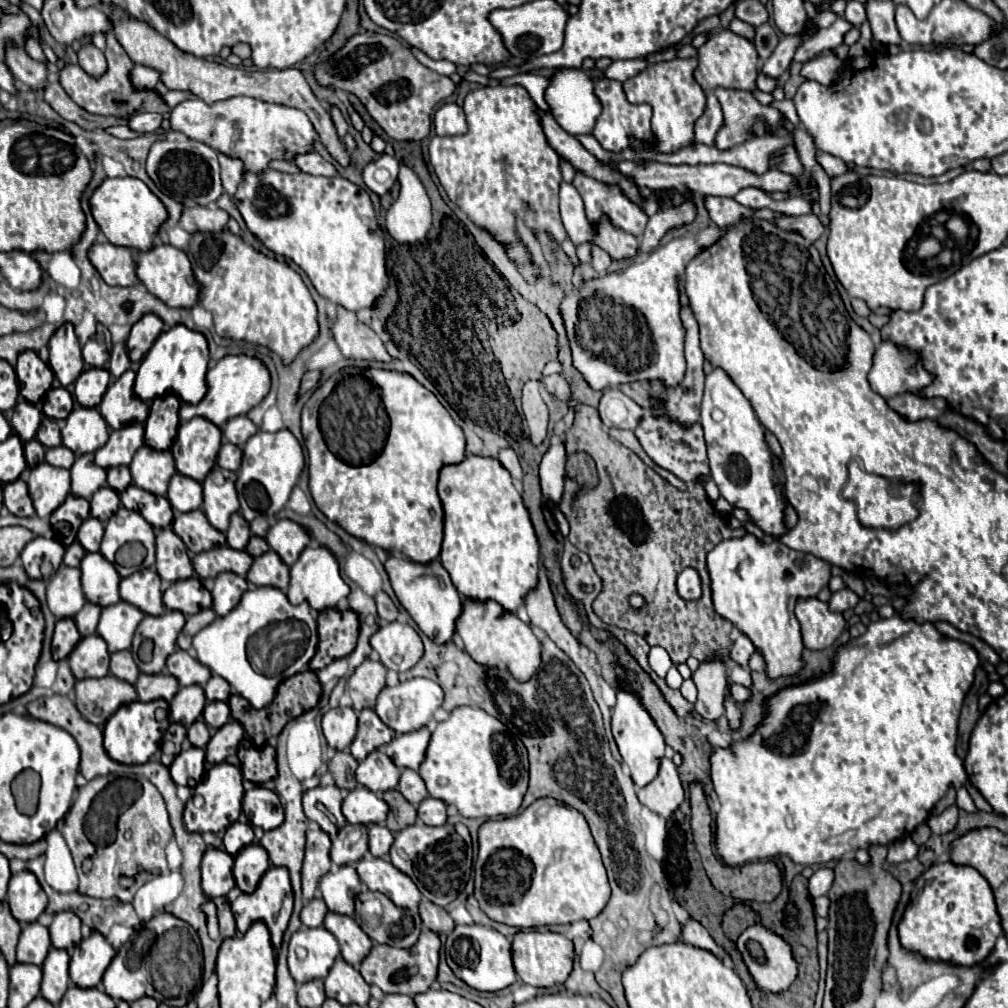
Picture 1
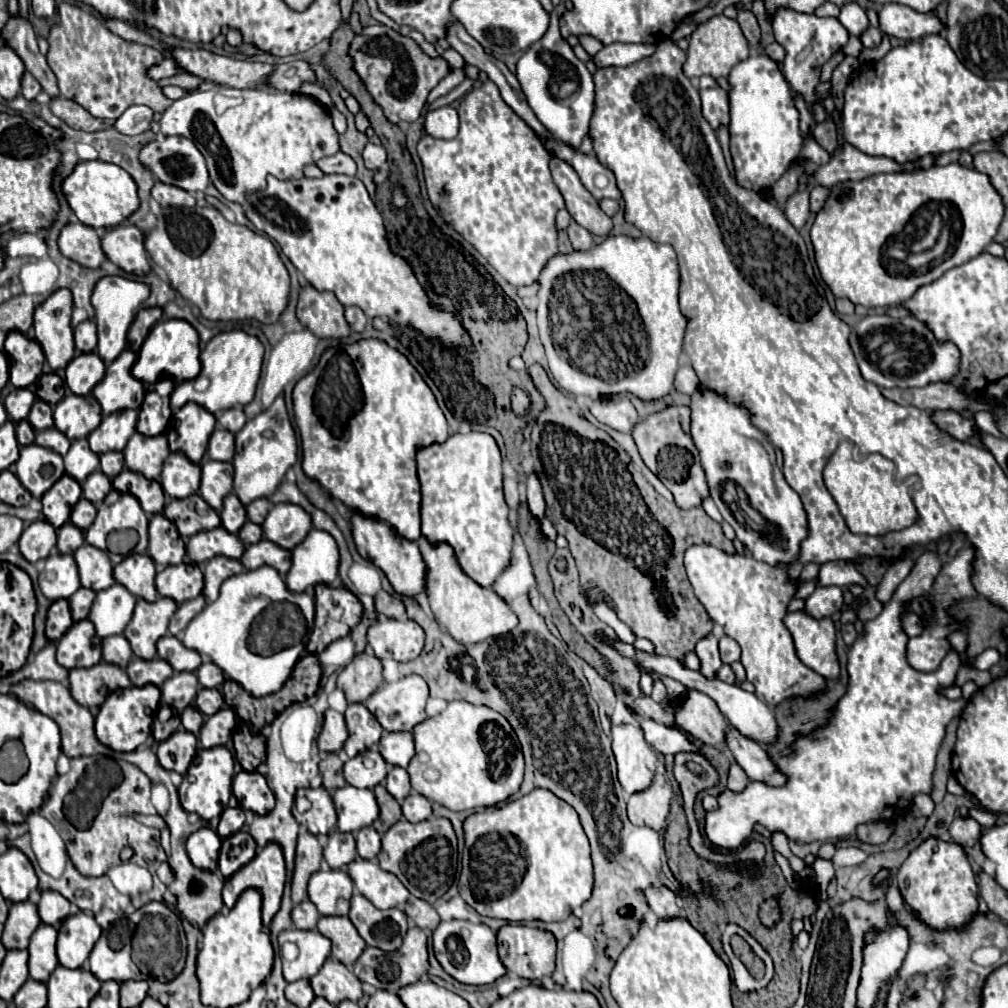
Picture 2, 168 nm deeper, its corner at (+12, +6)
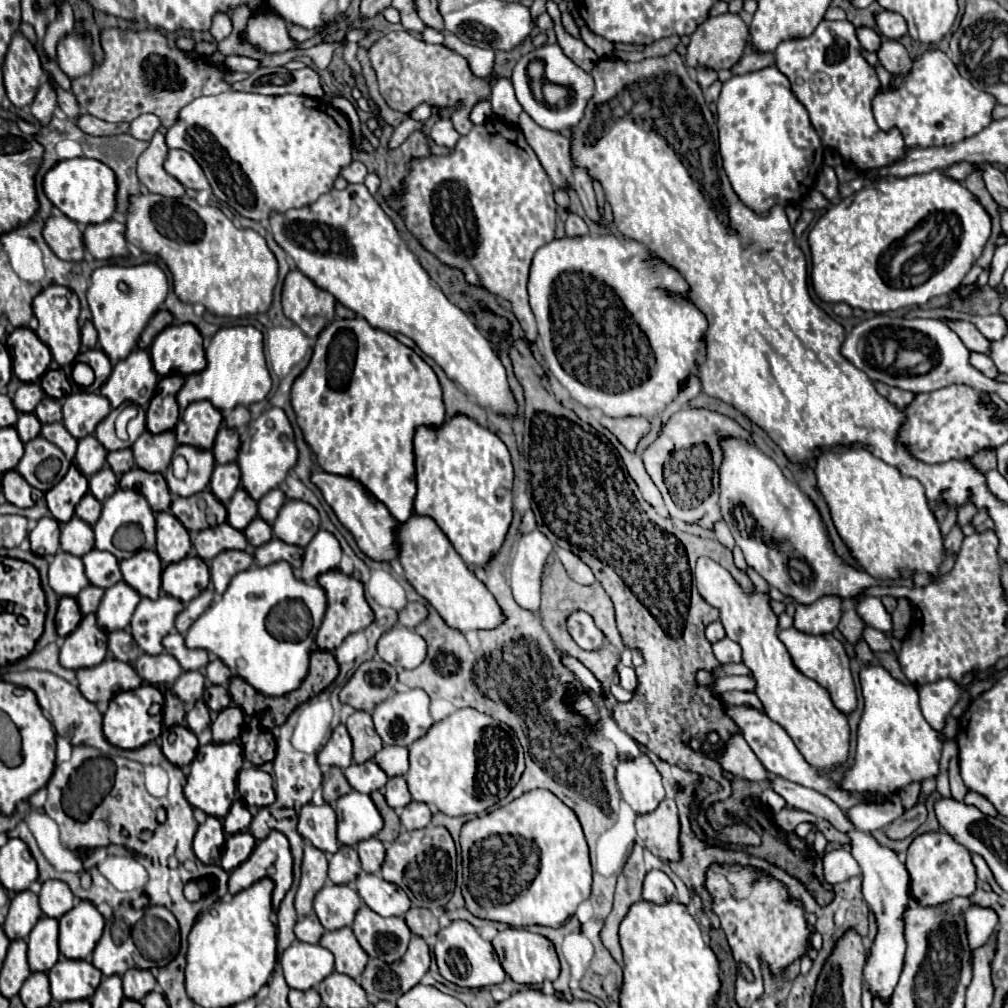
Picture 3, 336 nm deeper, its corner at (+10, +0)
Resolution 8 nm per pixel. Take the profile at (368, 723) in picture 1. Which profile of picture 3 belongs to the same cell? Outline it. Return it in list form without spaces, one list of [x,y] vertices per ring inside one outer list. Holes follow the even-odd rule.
[[[355,712],[347,720],[347,732],[353,740],[353,760],[355,764],[363,764],[371,760],[381,748],[381,738],[373,728],[373,720],[367,712]]]

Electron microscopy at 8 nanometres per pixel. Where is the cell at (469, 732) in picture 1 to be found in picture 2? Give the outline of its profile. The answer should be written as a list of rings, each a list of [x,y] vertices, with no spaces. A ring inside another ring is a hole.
[[[445,700],[445,702],[447,704],[437,714],[427,716],[421,724],[413,728],[417,752],[407,768],[413,790],[430,800],[432,811],[433,804],[441,804],[453,812],[481,806],[495,806],[511,798],[515,792],[519,792],[519,786],[523,782],[523,754],[509,722],[487,706],[473,706],[464,700]]]

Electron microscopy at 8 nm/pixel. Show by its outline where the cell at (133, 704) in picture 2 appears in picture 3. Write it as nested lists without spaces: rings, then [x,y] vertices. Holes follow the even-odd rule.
[[[143,684],[143,686],[137,688],[137,690],[121,692],[119,696],[115,696],[115,698],[109,702],[109,708],[107,708],[105,718],[103,718],[105,738],[107,738],[113,746],[125,748],[125,750],[139,748],[139,746],[145,746],[147,742],[155,740],[155,738],[161,734],[163,716],[161,716],[161,714],[151,716],[151,714],[147,712],[153,702],[163,704],[163,694],[161,694],[155,686],[151,686],[151,684]]]

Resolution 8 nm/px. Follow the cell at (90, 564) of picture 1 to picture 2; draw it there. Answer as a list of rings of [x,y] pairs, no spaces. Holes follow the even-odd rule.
[[[83,544],[81,548],[75,550],[73,558],[77,562],[83,588],[91,588],[91,590],[99,592],[99,590],[107,590],[115,584],[113,564],[109,562],[109,558],[103,550],[97,550],[95,546]]]

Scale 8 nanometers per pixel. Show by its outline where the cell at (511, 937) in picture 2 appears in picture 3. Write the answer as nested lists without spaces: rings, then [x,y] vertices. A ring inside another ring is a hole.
[[[507,928],[493,938],[493,948],[499,952],[499,960],[503,970],[513,982],[519,984],[541,984],[545,980],[557,980],[559,976],[559,958],[555,954],[553,944],[541,936],[533,934],[525,928]]]

